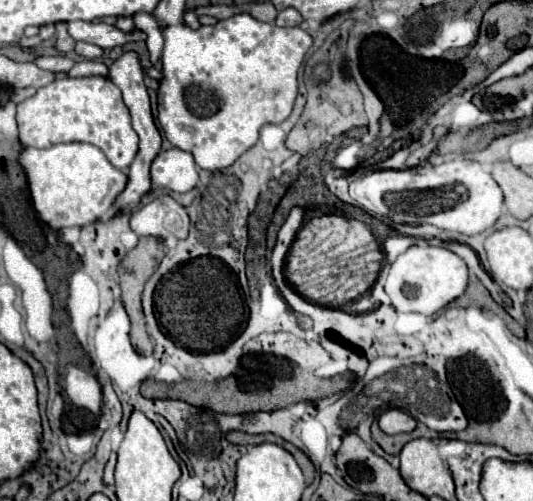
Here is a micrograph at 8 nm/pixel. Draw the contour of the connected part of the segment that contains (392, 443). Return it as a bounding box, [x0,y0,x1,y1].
[371,419,403,455]

